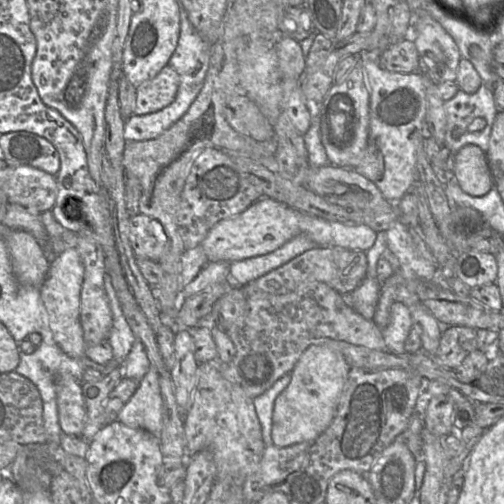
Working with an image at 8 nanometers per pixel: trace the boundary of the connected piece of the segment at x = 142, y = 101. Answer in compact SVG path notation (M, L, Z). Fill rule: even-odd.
M170 64L165 66L153 79L137 87L133 114L150 114L167 107L174 101L179 85L178 73Z

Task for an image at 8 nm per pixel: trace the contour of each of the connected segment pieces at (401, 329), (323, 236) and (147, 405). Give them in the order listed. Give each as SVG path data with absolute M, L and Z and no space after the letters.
M398 301L390 307L390 316L383 329L383 338L388 348L395 354L405 353L405 342L413 327L410 309Z
M264 197L252 204L239 215L216 223L208 231L200 245L210 261L225 261L231 263L234 261L269 254L301 234L308 236L318 247L341 247L363 252L368 251L374 245L377 238L377 233L366 225L351 226L337 221L325 220L323 218L291 208L274 199Z
M150 368L137 384L131 398L120 410L117 421L130 428L138 428L157 439L162 431L162 398L158 374Z

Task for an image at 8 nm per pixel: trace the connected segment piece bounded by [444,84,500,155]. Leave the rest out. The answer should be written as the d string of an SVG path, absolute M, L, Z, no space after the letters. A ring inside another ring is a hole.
M482 84L481 87L478 89L478 91L476 91L475 93L472 93L472 94L466 93L463 90L459 90L453 98L451 98L448 101L445 101L444 107L445 107L446 119L447 119L444 146L447 149L449 149L453 155L455 155L463 146L469 145L469 144L475 144L476 146L481 148L486 153L488 151L488 148L489 148L489 140L490 140L490 136L491 136L491 129L492 129L492 126L493 126L493 124L495 122L495 119L498 115L498 112L500 111L498 109L496 103L495 103L493 88L492 87L487 87L486 85ZM476 118L483 118L486 122L486 125L490 126L489 135L487 137L482 137L482 139L480 139L480 141L469 142L467 144L457 144L457 142L455 142L453 140L453 138L451 138L451 135L453 137L453 131L455 129L461 129L462 132L464 132L464 128L469 129L470 125L472 124L472 122Z

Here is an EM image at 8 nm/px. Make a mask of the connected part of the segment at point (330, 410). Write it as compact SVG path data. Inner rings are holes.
M311 345L300 356L290 373L288 386L275 399L271 438L275 446L288 447L318 438L330 425L341 399L349 364L337 350Z

